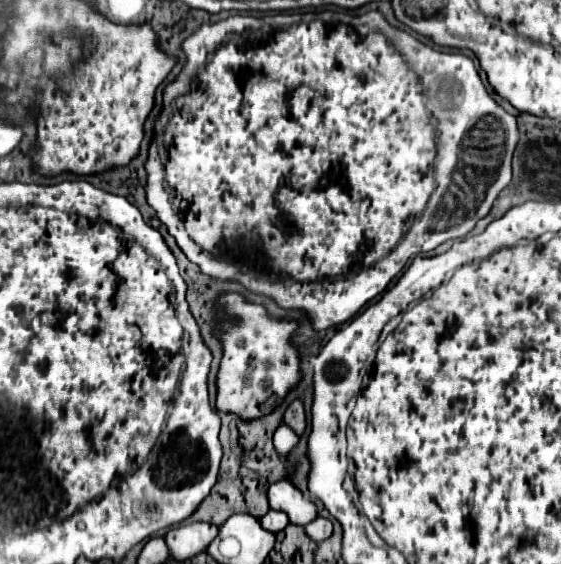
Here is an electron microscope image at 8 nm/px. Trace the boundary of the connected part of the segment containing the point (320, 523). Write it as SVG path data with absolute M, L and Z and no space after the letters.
M317 517L315 521L311 521L311 525L305 527L305 533L307 533L313 541L321 543L321 541L325 541L325 539L331 537L331 533L333 533L333 525L331 525L329 519Z

